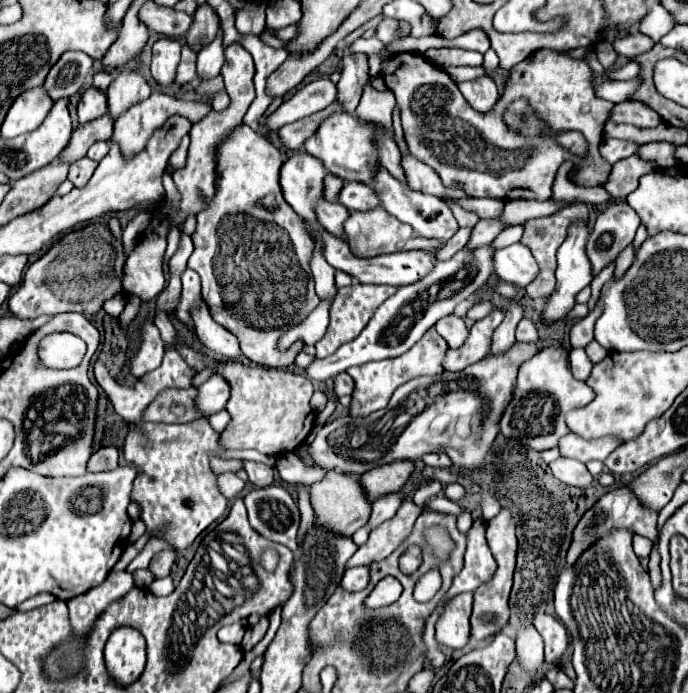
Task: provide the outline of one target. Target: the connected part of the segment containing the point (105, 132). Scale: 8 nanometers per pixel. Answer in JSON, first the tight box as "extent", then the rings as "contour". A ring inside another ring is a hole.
{"extent":[60,113,114,163],"contour":[[[106,113],[94,121],[78,125],[72,133],[68,147],[64,149],[64,155],[60,155],[60,159],[74,163],[76,159],[84,157],[86,151],[90,149],[90,145],[94,145],[96,141],[106,141],[112,137],[112,127],[114,127],[114,119],[110,113]]]}

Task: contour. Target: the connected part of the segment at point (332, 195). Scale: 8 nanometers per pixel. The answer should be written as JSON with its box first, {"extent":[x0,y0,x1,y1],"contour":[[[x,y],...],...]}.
{"extent":[324,175,344,203],"contour":[[[328,175],[328,179],[326,179],[326,195],[324,197],[328,201],[336,203],[338,201],[338,193],[342,191],[342,187],[344,187],[344,181],[342,179],[338,179],[334,175]]]}

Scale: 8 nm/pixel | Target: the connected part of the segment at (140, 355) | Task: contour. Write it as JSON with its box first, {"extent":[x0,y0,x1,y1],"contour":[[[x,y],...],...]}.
{"extent":[132,323,165,379],"contour":[[[144,323],[142,345],[140,345],[136,357],[132,359],[132,375],[138,379],[144,373],[160,367],[164,353],[165,348],[156,325],[154,323]]]}

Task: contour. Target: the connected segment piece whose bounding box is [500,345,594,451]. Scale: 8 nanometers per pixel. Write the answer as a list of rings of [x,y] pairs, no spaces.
[[[550,345],[520,365],[510,407],[504,411],[500,421],[500,433],[506,439],[518,439],[524,447],[536,451],[552,449],[558,439],[568,433],[566,413],[570,409],[584,407],[594,399],[594,391],[584,381],[574,379],[568,353],[570,351],[564,345]]]

